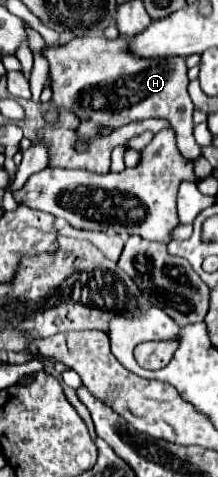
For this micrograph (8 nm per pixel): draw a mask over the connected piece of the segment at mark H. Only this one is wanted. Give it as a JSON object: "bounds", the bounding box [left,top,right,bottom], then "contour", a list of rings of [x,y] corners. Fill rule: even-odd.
{"bounds":[41,36,201,160],"contour":[[[81,36],[65,44],[45,46],[41,56],[49,62],[53,90],[51,108],[43,116],[45,122],[57,122],[61,108],[73,112],[79,118],[75,148],[87,152],[89,142],[101,136],[101,128],[117,130],[131,120],[165,118],[177,134],[181,156],[187,160],[199,158],[201,148],[193,138],[193,102],[187,94],[185,60],[179,56],[167,56],[167,60],[133,60],[128,47],[122,38],[107,40],[103,36]]]}

